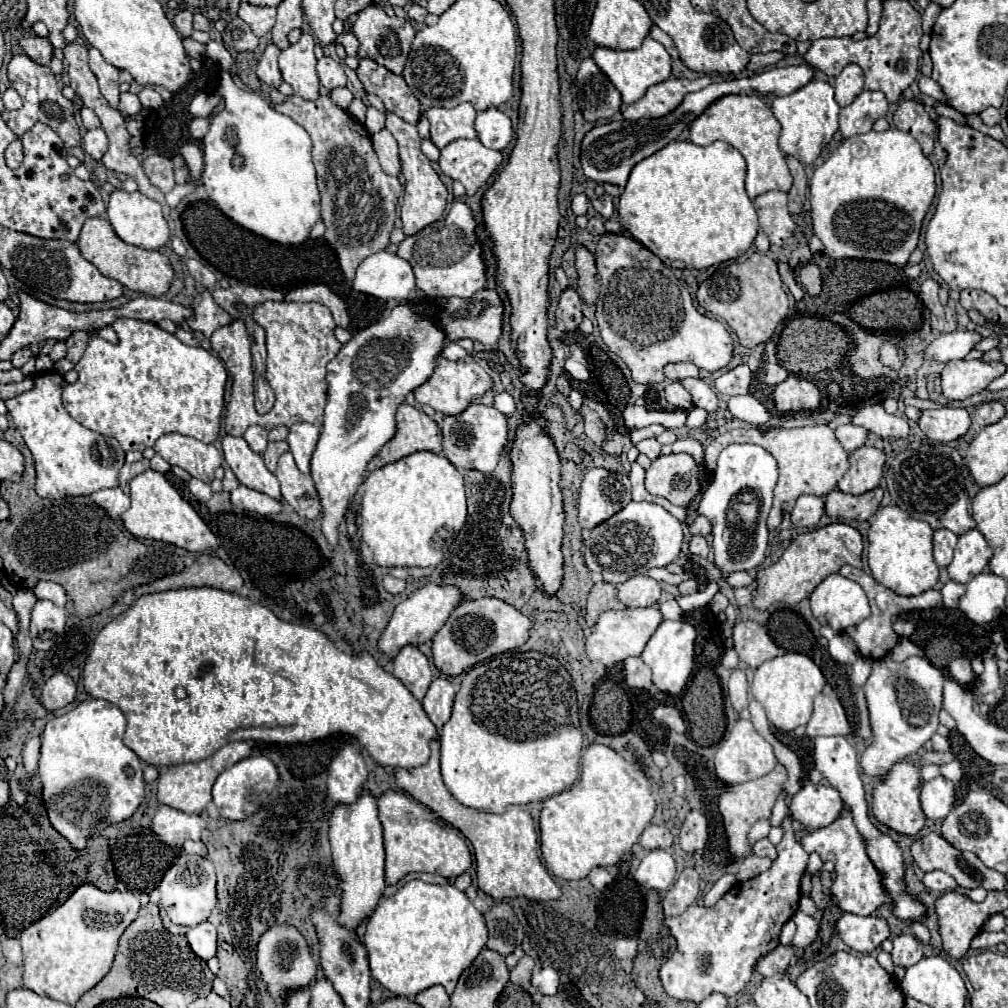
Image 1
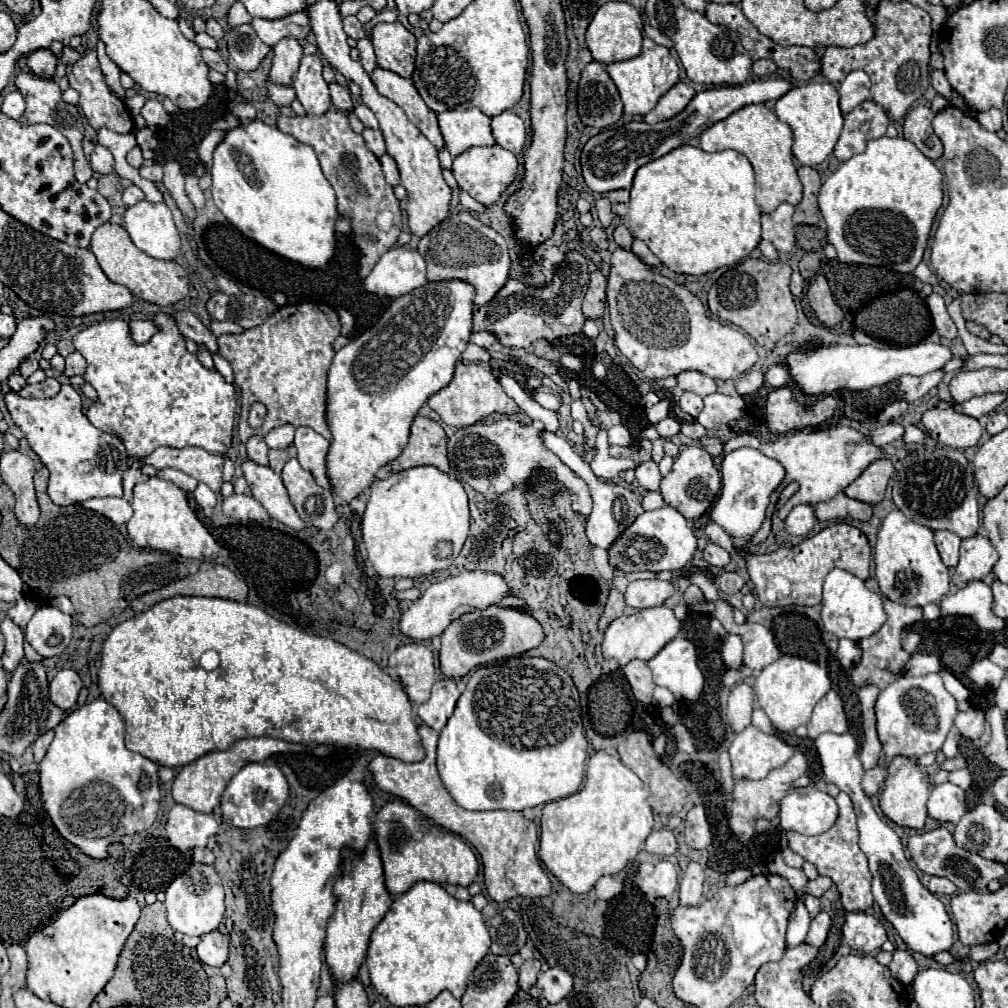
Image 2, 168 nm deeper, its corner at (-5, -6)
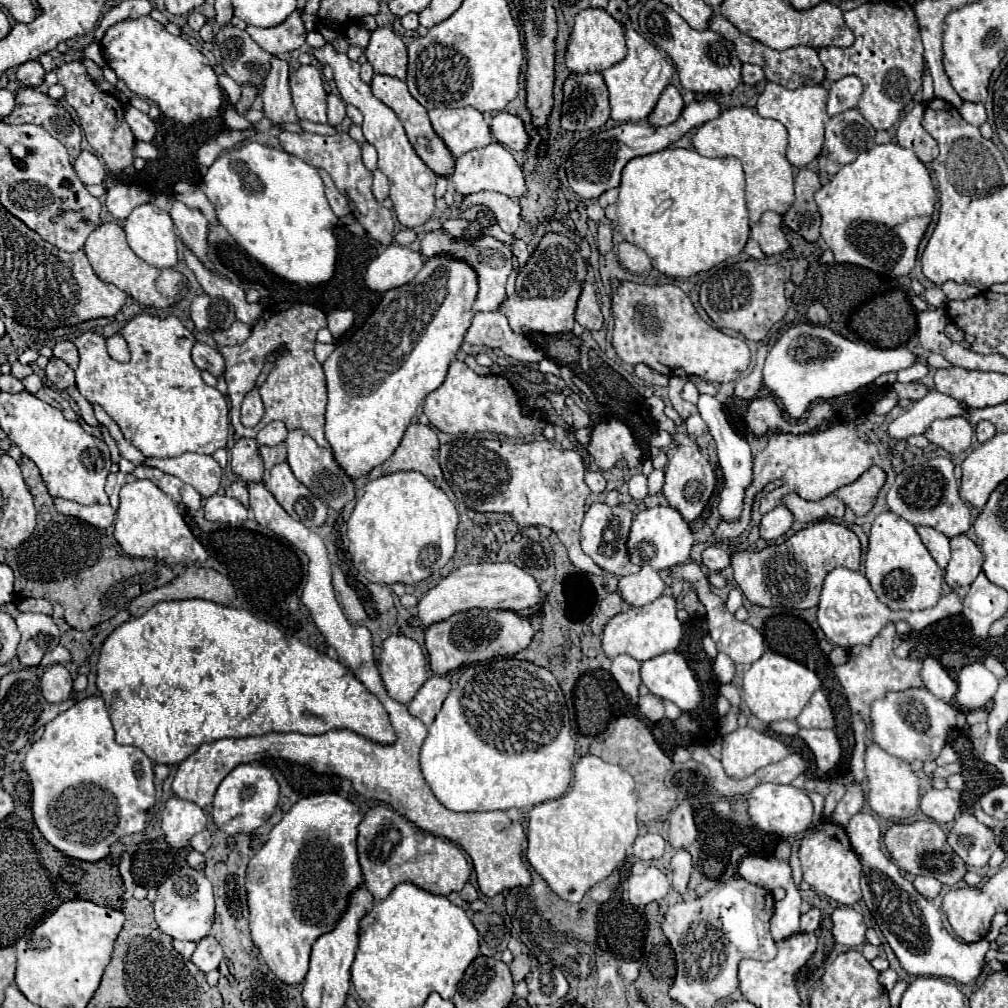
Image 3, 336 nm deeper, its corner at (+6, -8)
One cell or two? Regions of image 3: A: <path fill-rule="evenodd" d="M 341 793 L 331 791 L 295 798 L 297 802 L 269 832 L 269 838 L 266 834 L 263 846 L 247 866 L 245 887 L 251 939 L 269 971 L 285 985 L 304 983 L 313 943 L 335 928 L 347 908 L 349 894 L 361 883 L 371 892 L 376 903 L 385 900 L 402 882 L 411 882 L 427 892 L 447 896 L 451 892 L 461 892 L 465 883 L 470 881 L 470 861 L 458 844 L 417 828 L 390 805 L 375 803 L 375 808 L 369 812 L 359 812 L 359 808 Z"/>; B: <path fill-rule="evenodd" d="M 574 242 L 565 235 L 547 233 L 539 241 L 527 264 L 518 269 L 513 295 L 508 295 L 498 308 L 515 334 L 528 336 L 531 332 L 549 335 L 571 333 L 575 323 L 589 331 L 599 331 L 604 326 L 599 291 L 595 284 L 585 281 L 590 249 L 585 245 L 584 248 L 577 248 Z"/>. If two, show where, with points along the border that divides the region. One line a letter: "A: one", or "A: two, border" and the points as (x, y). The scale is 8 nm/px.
A: two, border (364, 812), (357, 826), (356, 842), (357, 860), (363, 882)
B: two, border (584, 280), (580, 287), (573, 313), (573, 318), (576, 322)

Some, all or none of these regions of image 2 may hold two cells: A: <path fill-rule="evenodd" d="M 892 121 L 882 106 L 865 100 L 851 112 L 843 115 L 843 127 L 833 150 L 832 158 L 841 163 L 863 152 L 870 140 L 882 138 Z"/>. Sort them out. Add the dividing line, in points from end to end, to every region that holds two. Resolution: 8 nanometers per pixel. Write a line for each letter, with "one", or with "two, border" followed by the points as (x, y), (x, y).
A: one

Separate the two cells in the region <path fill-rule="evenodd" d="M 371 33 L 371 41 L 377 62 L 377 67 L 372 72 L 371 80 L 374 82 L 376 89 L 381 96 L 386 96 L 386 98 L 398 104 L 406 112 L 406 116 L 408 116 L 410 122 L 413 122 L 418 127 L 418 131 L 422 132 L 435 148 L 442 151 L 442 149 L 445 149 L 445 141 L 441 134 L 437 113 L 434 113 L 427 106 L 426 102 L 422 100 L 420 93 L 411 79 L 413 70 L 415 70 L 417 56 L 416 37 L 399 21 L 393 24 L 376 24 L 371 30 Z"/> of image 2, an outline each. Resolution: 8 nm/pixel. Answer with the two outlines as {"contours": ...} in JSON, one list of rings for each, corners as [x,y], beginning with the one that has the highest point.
{"contours":[[[[399,21],[379,23],[371,30],[377,67],[411,78],[415,70],[417,39]]],[[[376,67],[372,72],[371,80],[380,95],[386,96],[398,104],[406,112],[410,122],[418,127],[418,131],[422,132],[435,148],[439,151],[445,149],[445,141],[441,134],[437,113],[434,113],[422,100],[411,78],[404,78],[396,72]]]]}

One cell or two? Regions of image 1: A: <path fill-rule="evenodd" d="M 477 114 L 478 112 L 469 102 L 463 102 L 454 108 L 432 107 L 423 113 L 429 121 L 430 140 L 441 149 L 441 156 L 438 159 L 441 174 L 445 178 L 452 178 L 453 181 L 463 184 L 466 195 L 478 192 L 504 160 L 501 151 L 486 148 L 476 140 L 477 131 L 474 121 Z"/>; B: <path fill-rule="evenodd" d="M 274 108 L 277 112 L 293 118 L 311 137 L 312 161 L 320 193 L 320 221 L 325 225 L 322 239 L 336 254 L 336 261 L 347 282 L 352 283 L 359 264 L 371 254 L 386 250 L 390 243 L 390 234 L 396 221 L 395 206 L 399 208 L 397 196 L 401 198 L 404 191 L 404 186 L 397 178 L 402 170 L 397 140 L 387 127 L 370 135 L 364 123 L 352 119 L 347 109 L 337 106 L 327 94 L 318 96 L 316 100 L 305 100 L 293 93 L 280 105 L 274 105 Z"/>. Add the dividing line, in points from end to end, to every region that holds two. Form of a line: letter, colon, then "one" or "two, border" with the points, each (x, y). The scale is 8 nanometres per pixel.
A: two, border (475, 139), (458, 137), (441, 149)
B: two, border (370, 135), (370, 142), (380, 167), (386, 173), (396, 177)

